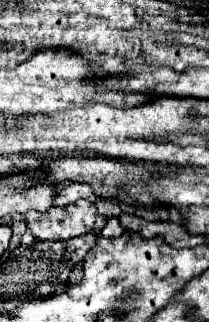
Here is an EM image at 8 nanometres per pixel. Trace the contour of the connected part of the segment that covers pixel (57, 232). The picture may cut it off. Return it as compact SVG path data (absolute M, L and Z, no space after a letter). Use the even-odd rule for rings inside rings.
M76 200L64 208L50 208L42 214L30 210L24 222L36 240L70 240L82 234L100 234L106 218L98 214L94 202Z

